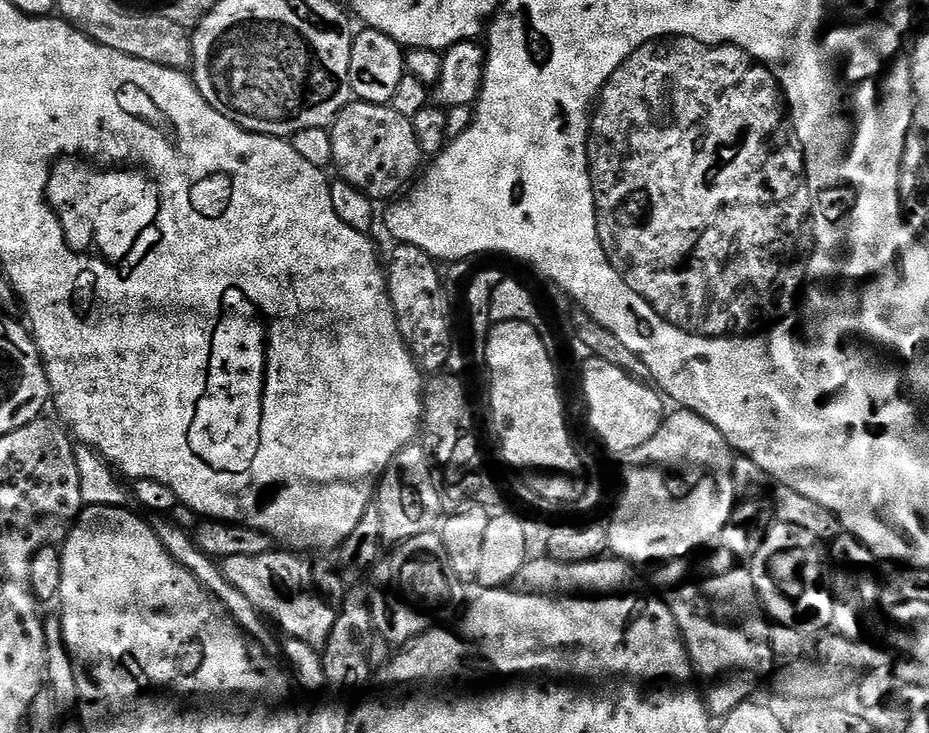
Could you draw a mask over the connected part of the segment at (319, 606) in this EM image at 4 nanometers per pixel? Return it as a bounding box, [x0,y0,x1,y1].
[222,550,337,650]

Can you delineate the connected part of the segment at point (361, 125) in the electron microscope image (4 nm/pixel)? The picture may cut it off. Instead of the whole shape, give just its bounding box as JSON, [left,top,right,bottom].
[328,103,422,202]

